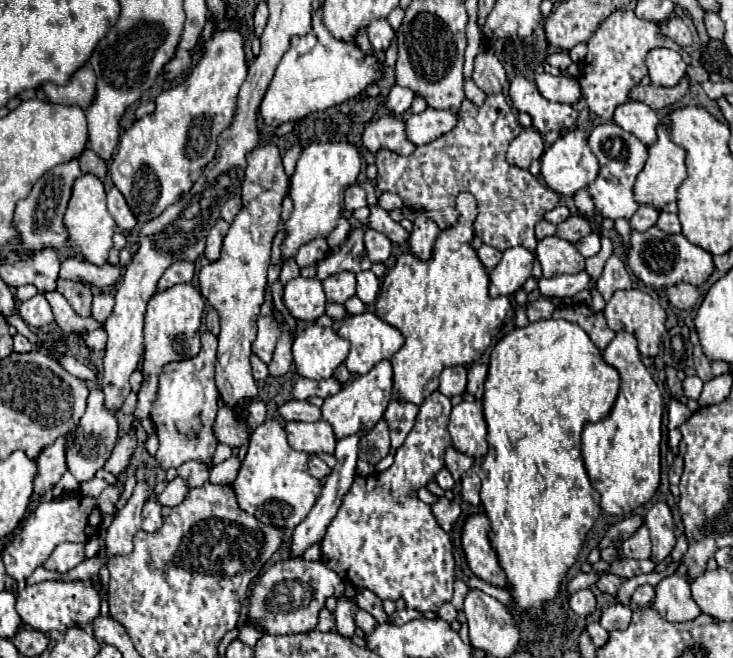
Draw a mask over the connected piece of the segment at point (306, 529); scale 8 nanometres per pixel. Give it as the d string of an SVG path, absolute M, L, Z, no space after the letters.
M358 432L356 436L346 436L344 440L338 442L336 454L334 454L336 456L336 466L334 466L332 474L326 478L326 482L322 486L322 492L320 492L314 508L310 510L310 514L294 528L294 534L292 534L292 556L302 556L302 552L308 546L312 546L314 542L320 542L324 538L328 524L336 516L336 512L338 512L338 508L342 504L342 498L346 496L346 492L352 486L352 480L356 478L356 462L358 462L358 444L360 444L360 438L362 438L362 432Z

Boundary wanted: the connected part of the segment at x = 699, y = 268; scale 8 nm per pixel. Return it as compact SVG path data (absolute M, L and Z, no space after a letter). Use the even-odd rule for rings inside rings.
M652 226L646 232L630 232L630 246L626 250L626 264L634 272L638 280L642 280L646 286L654 288L668 288L678 282L688 282L692 286L700 286L708 280L708 276L714 270L712 256L702 250L700 246L690 244L682 234L666 234L660 232L660 228Z

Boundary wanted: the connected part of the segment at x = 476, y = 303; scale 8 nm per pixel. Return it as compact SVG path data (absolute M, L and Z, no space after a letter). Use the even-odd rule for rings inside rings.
M460 192L456 210L456 224L440 230L428 260L412 252L398 256L394 268L386 272L374 304L376 316L398 328L406 340L390 360L394 368L394 392L400 400L418 406L438 390L438 378L444 368L480 362L480 356L512 308L508 296L490 296L488 270L480 264L472 248L472 224L478 212L476 198L470 192Z

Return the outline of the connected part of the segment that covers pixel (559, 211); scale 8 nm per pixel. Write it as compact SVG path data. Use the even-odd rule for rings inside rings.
M560 204L560 206L556 206L552 212L548 212L544 218L546 218L548 222L552 222L552 224L560 224L560 222L564 222L568 216L570 216L570 210Z

